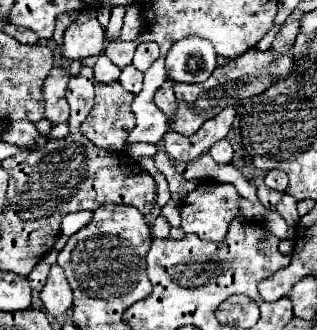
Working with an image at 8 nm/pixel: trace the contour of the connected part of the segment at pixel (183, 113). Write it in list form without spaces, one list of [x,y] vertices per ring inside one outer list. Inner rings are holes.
[[[252,47],[244,55],[230,59],[222,67],[216,67],[214,75],[210,75],[210,79],[206,79],[206,83],[200,83],[200,85],[174,83],[174,93],[176,93],[180,105],[178,105],[178,115],[174,117],[172,129],[190,137],[204,125],[206,119],[218,115],[230,103],[248,101],[250,97],[266,91],[270,85],[286,79],[288,73],[292,73],[292,53],[290,51],[288,51],[288,55],[278,55],[278,59],[274,59],[272,51],[260,51],[260,49]]]

